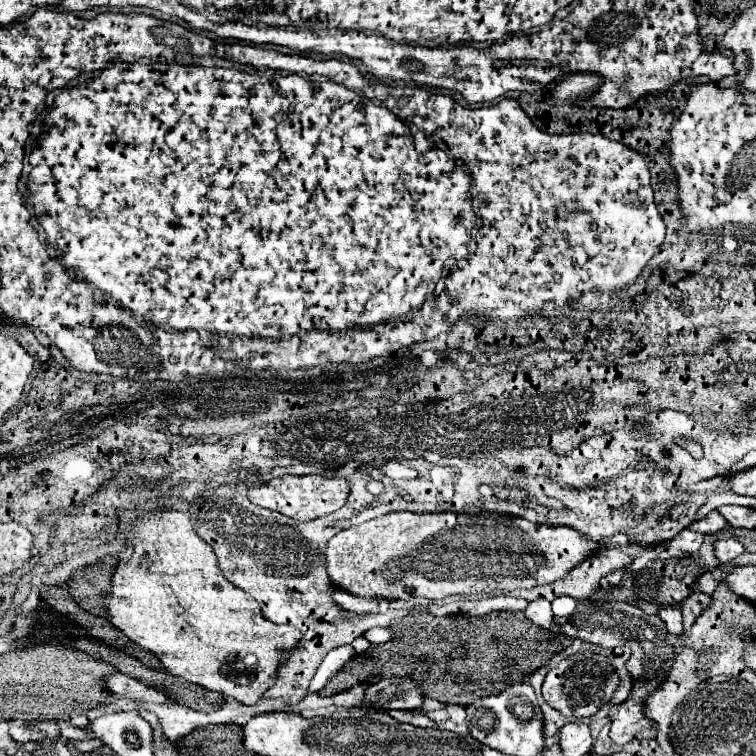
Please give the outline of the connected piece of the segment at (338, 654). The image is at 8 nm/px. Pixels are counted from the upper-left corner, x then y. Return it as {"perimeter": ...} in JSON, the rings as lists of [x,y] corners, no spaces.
{"perimeter":[[[337,646],[333,648],[325,660],[321,662],[321,666],[317,668],[313,680],[311,680],[311,686],[309,686],[309,692],[307,694],[313,694],[317,690],[321,690],[337,672],[343,664],[347,664],[347,660],[351,660],[351,656],[355,654],[355,650],[351,646]]]}

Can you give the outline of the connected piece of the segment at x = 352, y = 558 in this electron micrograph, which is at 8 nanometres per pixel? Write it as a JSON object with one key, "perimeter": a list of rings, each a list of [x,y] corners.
{"perimeter":[[[389,512],[385,516],[379,516],[375,520],[369,520],[365,524],[359,526],[351,526],[343,532],[339,532],[337,536],[333,536],[327,544],[327,552],[325,552],[325,568],[327,574],[331,578],[331,582],[335,586],[339,586],[341,590],[353,594],[353,596],[361,596],[367,600],[409,600],[411,596],[421,596],[421,598],[429,598],[429,600],[443,600],[447,596],[453,594],[489,594],[493,590],[503,590],[503,592],[511,592],[517,588],[533,588],[533,586],[543,586],[543,584],[551,584],[555,580],[561,580],[567,572],[571,572],[573,568],[577,568],[583,560],[587,560],[591,556],[589,552],[589,536],[577,532],[575,528],[569,526],[545,526],[545,524],[535,524],[529,522],[525,518],[519,516],[507,516],[507,514],[495,514],[495,512],[475,512],[475,514],[467,514],[467,512],[437,512],[437,514],[415,514],[415,512]]]}

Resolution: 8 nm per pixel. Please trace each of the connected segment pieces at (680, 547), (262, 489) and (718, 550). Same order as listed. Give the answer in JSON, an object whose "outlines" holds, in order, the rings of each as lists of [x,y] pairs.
{"outlines":[[[[689,528],[681,530],[671,542],[669,542],[669,554],[679,558],[679,552],[699,552],[699,546],[703,544],[705,536],[699,532],[693,532]]],[[[281,476],[281,478],[273,478],[269,482],[257,482],[253,486],[249,486],[247,496],[253,504],[267,508],[267,510],[275,510],[281,512],[293,520],[299,522],[309,522],[321,516],[327,516],[335,510],[339,510],[345,502],[347,496],[351,492],[349,480],[345,478],[325,478],[325,476]]],[[[719,538],[713,542],[713,550],[715,550],[715,556],[721,564],[729,564],[731,560],[735,560],[739,554],[745,552],[743,544],[737,542],[737,538]]]]}

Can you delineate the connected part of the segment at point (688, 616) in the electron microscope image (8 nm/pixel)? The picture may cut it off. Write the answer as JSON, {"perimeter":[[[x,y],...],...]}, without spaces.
{"perimeter":[[[693,592],[693,594],[681,604],[685,628],[691,628],[691,624],[695,622],[695,616],[699,616],[699,612],[703,612],[703,608],[707,608],[707,604],[711,604],[711,596],[709,596],[709,594],[701,594],[701,592]]]}

